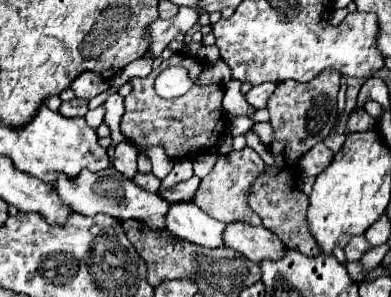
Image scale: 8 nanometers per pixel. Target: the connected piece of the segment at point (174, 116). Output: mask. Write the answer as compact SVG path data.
M172 55L168 61L162 61L164 67L170 65L182 65L184 69L188 69L190 79L194 81L192 89L176 99L162 99L156 97L154 93L154 77L162 71L162 67L154 69L148 77L140 79L140 77L132 77L130 85L132 91L130 95L124 97L124 105L126 105L126 113L122 115L122 123L120 129L126 137L130 137L140 149L150 149L150 147L162 147L166 151L166 155L170 159L182 159L188 157L196 151L210 151L224 135L226 129L226 117L222 111L222 97L224 97L224 89L222 85L198 85L198 77L202 73L202 61L190 55Z

